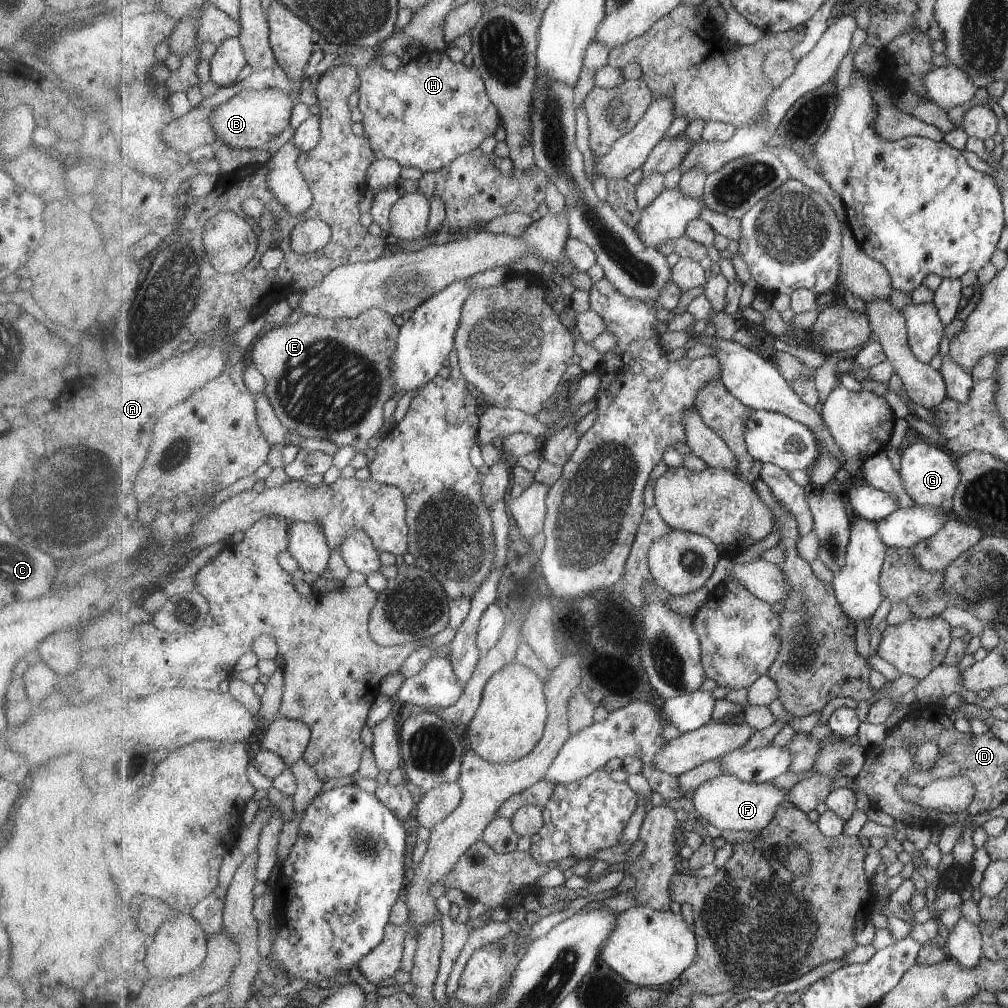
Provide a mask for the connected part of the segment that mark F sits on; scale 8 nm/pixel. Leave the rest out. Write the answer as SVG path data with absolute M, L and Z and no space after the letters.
M722 775L701 784L693 794L694 809L719 830L748 831L760 833L776 818L777 808L786 801L788 792L771 783L749 783L732 775Z

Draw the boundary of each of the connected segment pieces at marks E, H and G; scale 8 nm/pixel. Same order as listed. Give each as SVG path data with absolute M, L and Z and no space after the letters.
M373 308L363 315L354 318L323 319L314 315L303 314L293 325L268 329L268 332L255 342L254 351L251 352L251 359L254 362L254 366L267 378L265 394L269 398L277 417L290 432L298 433L303 439L324 439L337 444L340 448L350 445L358 453L365 451L368 448L369 442L379 435L383 424L386 422L386 403L392 397L396 397L393 356L398 351L398 337L401 330L401 326L399 327L393 322L393 316L382 309Z
M426 51L419 56L415 56L408 64L403 64L400 68L396 70L389 71L384 68L379 61L373 60L366 62L359 69L360 80L362 81L360 87L360 102L358 107L363 114L362 125L365 131L365 136L370 141L370 146L373 148L376 159L392 159L401 164L401 167L405 168L417 168L423 174L433 173L442 170L444 167L452 164L459 156L468 154L473 150L476 150L481 146L481 142L485 140L488 136L494 136L495 132L499 130L499 125L501 123L501 118L498 109L495 107L493 101L486 92L486 82L479 75L479 72L472 66L467 68L465 64L455 63L445 52L430 52Z
M926 440L905 447L902 452L902 466L898 472L903 478L907 493L917 505L937 508L949 506L958 491L959 484L962 483L962 473L955 460L956 456L946 448Z

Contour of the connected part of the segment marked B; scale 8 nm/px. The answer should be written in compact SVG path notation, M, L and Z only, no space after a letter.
M277 88L245 90L214 110L212 126L219 143L235 149L265 149L283 130L290 128L296 104L295 95Z

